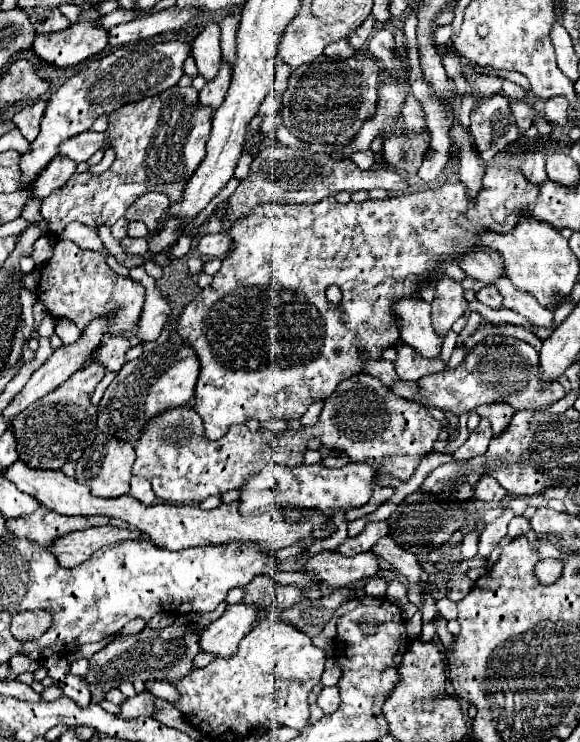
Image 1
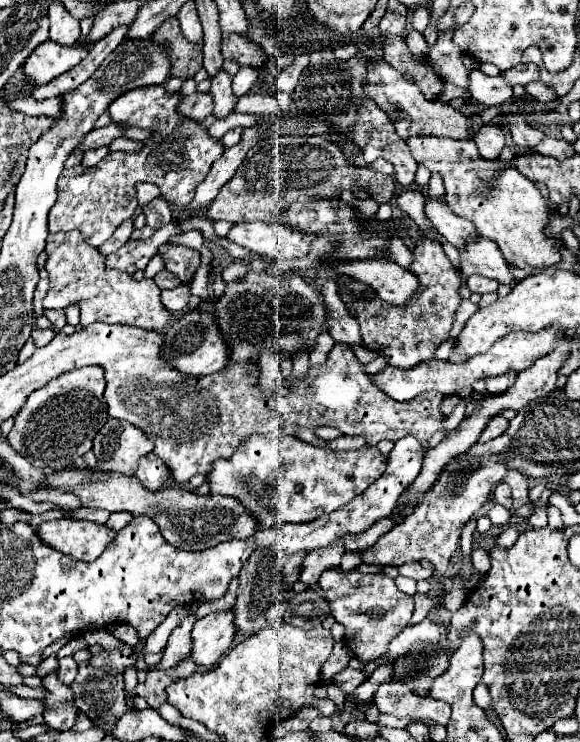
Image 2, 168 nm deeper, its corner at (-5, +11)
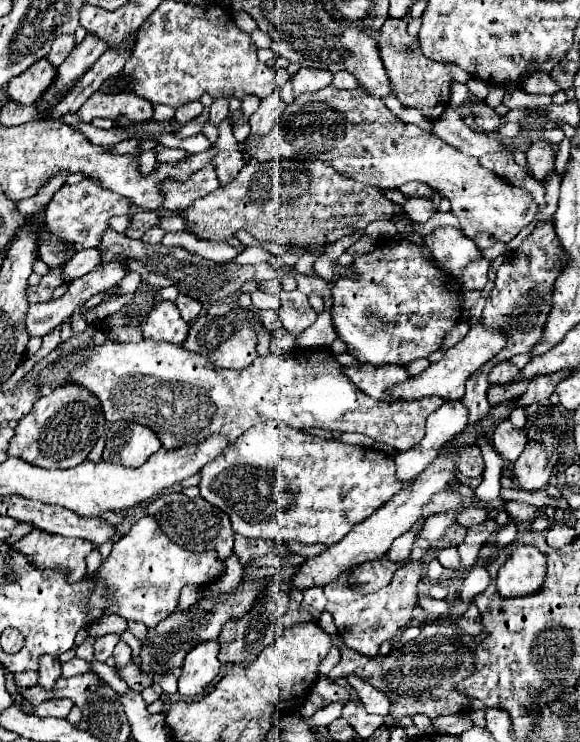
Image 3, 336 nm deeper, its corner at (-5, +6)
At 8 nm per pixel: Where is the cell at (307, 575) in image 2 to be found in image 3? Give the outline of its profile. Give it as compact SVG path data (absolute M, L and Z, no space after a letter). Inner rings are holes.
M313 586L311 590L303 592L303 602L305 602L309 608L317 610L317 612L325 610L325 604L327 604L327 600L325 600L323 588L319 588L319 586Z

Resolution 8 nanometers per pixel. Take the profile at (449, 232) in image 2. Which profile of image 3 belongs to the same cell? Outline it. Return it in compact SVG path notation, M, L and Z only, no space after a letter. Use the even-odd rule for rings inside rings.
M407 196L405 204L403 204L405 214L415 222L415 224L423 224L427 222L435 212L433 212L433 202L427 198L419 198L419 196Z

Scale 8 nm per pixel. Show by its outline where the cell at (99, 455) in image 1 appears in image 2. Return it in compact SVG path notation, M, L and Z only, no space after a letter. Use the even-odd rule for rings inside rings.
M109 419L93 439L93 453L99 471L133 475L137 461L151 453L151 441L135 425Z

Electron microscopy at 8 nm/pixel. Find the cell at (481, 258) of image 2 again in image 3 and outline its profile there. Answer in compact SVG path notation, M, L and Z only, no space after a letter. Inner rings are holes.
M451 226L435 228L431 234L427 234L425 246L433 252L441 268L451 274L467 266L467 262L481 258L475 242L471 242L465 234L461 234L457 228L451 228Z

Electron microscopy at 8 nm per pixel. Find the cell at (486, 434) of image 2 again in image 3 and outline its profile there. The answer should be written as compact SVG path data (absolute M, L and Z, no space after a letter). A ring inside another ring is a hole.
M503 420L493 432L493 448L509 462L515 462L521 456L527 440L527 432L515 428L509 420Z

